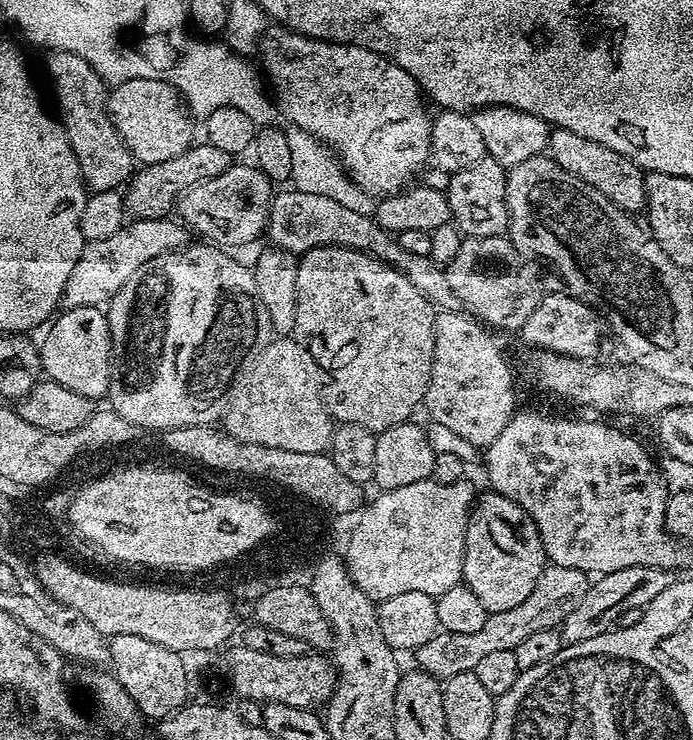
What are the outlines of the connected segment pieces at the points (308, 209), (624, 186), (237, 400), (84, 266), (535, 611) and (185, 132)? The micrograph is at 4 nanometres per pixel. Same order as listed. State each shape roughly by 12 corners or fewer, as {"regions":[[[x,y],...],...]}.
{"regions":[[[277,191],[266,236],[283,252],[353,248],[398,269],[440,310],[460,299],[432,256],[325,195]],[[553,127],[547,151],[629,214],[645,211],[643,168]],[[269,339],[222,428],[258,446],[324,452],[334,421],[299,339]],[[179,219],[87,241],[64,308],[107,305],[138,266],[189,243]],[[549,563],[522,606],[474,634],[437,632],[415,667],[441,682],[491,652],[559,629],[586,598],[589,573]],[[134,78],[108,93],[133,161],[178,158],[194,143],[184,97]]]}

